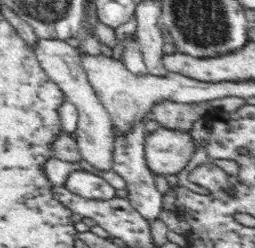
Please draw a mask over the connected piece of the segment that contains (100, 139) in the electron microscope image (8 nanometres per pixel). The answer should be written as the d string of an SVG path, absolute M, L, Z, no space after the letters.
M38 39L33 46L34 53L38 58L39 64L46 71L46 74L54 81L62 93L65 100L70 101L77 108L79 117L77 120L77 129L75 130L75 139L82 155L82 158L96 168L96 170L112 170L114 164L114 138L117 136L113 127L113 120L108 114L106 107L102 105L94 87L90 84L86 71L82 67L78 50L72 48L66 41L56 39Z

